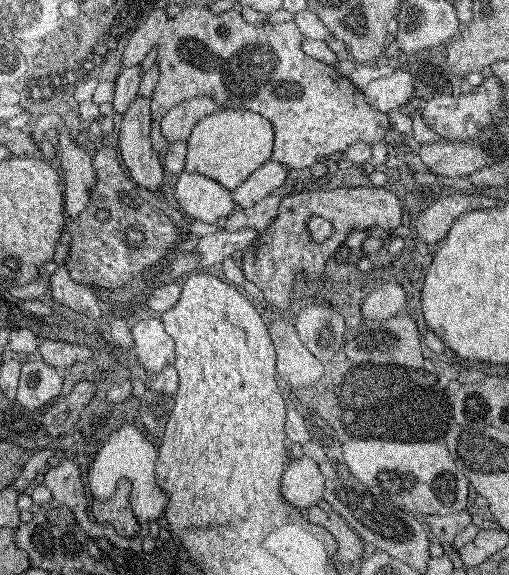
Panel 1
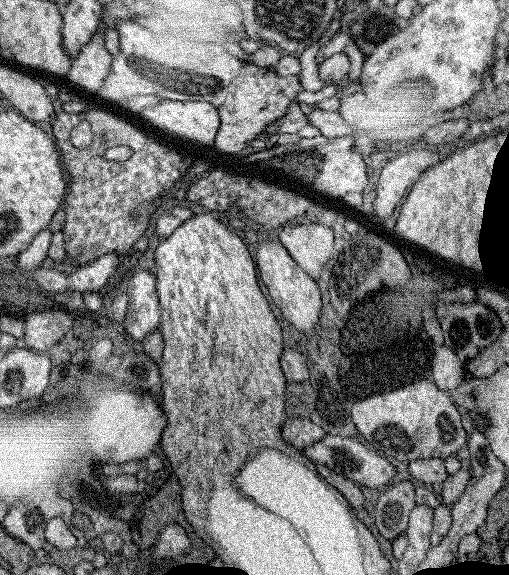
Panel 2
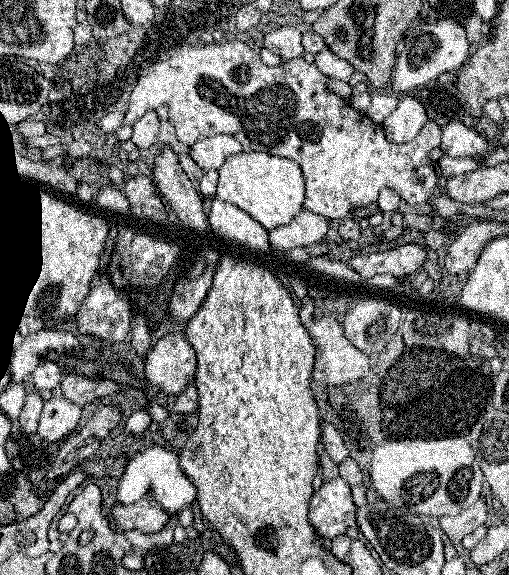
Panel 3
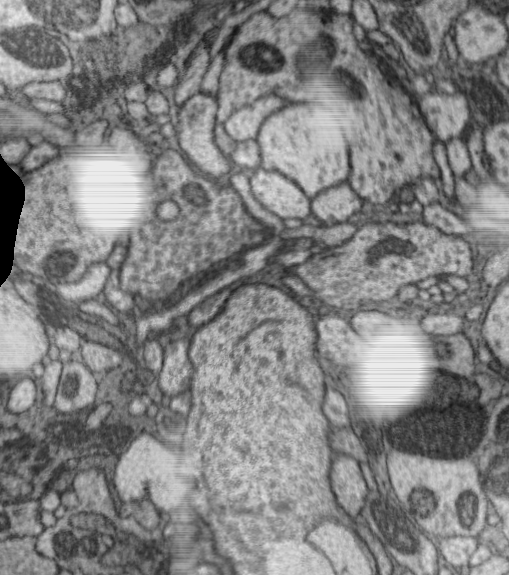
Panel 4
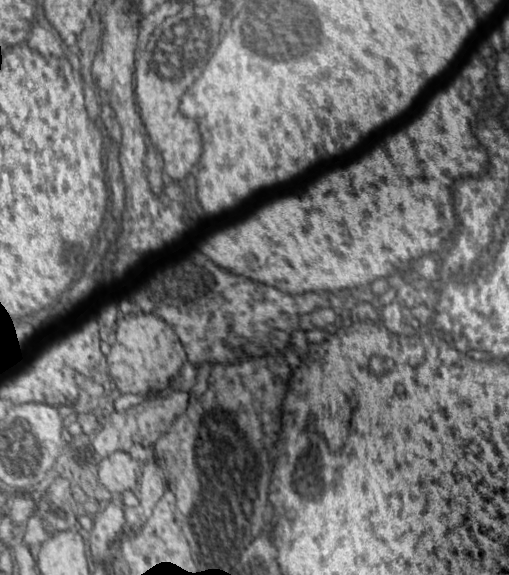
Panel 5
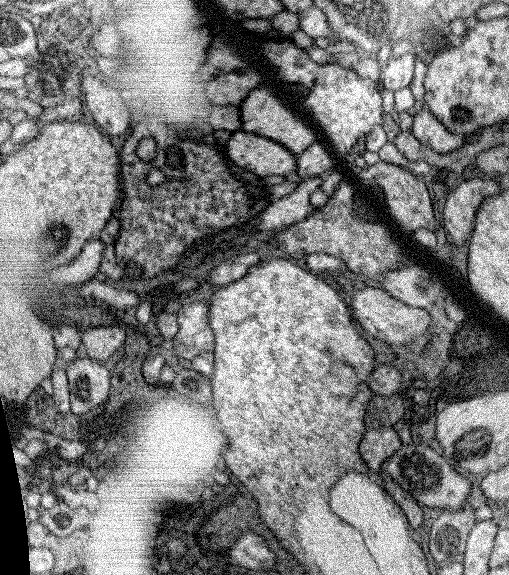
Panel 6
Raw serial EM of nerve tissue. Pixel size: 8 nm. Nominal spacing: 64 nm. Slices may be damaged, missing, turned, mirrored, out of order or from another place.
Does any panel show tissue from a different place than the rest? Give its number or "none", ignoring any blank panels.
5

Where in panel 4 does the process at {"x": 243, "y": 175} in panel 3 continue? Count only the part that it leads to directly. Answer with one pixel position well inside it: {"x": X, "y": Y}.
{"x": 310, "y": 146}

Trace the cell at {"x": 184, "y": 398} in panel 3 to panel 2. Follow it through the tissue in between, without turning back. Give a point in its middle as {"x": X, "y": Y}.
{"x": 154, "y": 344}

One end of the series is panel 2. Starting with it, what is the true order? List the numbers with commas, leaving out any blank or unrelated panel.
2, 6, 4, 1, 3

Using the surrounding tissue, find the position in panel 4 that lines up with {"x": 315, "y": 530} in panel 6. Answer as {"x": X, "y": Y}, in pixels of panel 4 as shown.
{"x": 276, "y": 558}

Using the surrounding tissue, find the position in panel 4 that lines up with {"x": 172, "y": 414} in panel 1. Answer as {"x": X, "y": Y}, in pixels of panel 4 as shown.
{"x": 188, "y": 427}

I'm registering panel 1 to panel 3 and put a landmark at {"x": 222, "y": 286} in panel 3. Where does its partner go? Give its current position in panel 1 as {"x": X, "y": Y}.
{"x": 186, "y": 292}

